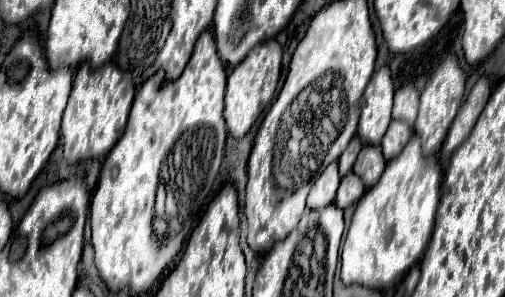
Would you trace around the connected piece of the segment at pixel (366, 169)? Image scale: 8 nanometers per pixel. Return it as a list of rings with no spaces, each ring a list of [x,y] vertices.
[[[363,146],[359,152],[359,158],[353,166],[353,172],[365,182],[367,188],[371,188],[381,178],[385,164],[387,164],[387,160],[383,158],[379,146]]]

